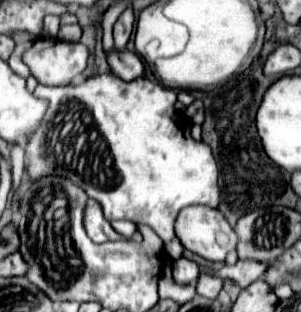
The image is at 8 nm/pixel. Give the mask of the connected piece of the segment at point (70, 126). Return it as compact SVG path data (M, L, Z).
M107 72L107 74L97 74L97 76L91 76L87 78L85 82L77 84L77 86L37 86L33 90L33 94L41 100L47 100L49 106L47 106L47 112L39 124L39 128L29 136L27 140L27 160L25 160L25 168L27 168L27 176L29 176L29 182L37 182L39 178L43 176L61 176L61 178L67 178L71 180L73 184L77 184L79 188L85 190L85 194L89 198L95 198L101 206L103 206L103 214L109 222L113 220L131 220L135 222L137 226L139 224L147 224L151 226L159 238L163 242L169 242L175 238L175 230L173 230L173 224L175 224L175 218L179 214L181 208L185 206L193 206L193 204L205 204L205 206L211 206L211 208L217 208L219 206L219 184L217 184L217 178L219 178L219 170L217 170L217 164L215 164L215 158L211 154L211 148L205 144L205 142L195 142L191 138L191 126L185 124L185 122L179 122L179 116L175 114L175 103L177 101L177 92L174 89L165 88L157 82L151 82L149 78L135 78L131 82L125 82L121 78L117 78L115 74Z

